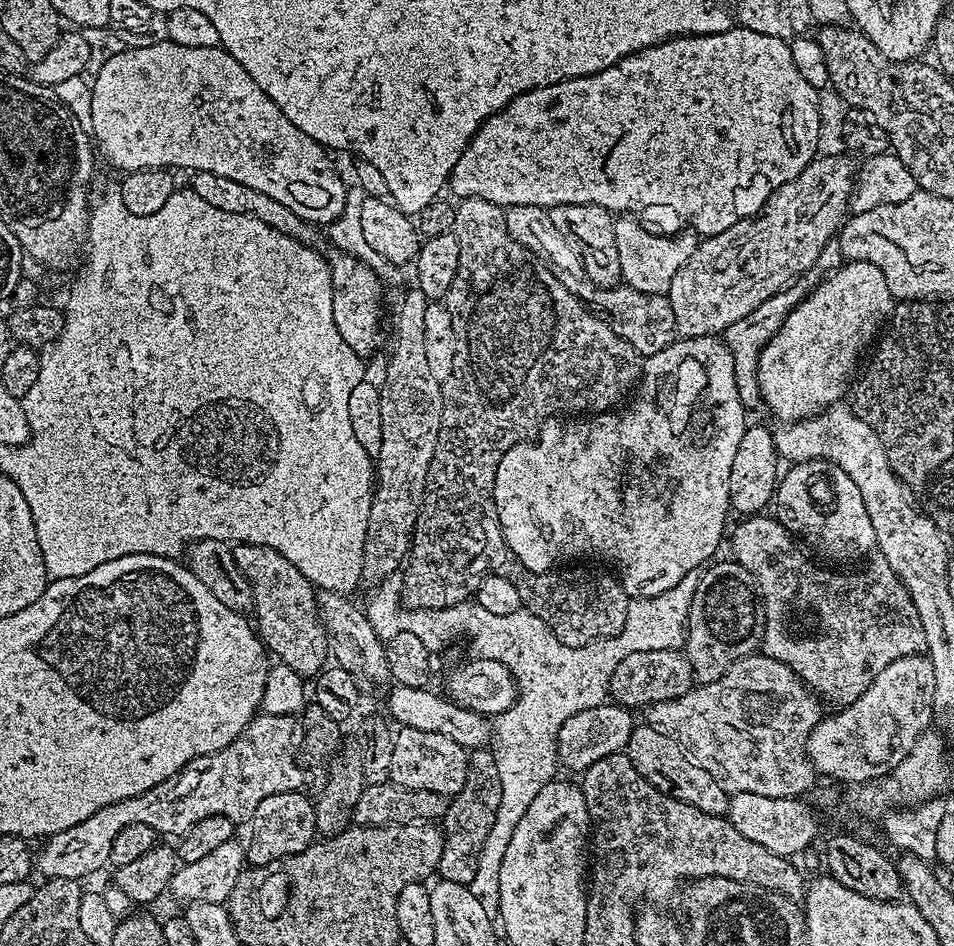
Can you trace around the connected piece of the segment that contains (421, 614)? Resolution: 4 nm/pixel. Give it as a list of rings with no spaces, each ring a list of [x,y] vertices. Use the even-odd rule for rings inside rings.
[[[692,576],[682,578],[678,586],[666,590],[657,596],[636,598],[628,605],[626,626],[616,636],[607,636],[604,640],[596,640],[581,648],[566,646],[554,635],[549,628],[536,617],[533,612],[521,610],[514,614],[490,614],[490,610],[478,606],[474,602],[455,604],[449,608],[413,608],[405,610],[401,607],[400,589],[395,583],[384,582],[366,603],[366,611],[370,626],[380,635],[380,639],[387,642],[396,632],[409,632],[418,637],[429,652],[437,653],[447,640],[455,636],[468,635],[472,639],[473,657],[482,660],[502,662],[506,670],[516,679],[516,700],[502,714],[494,717],[494,739],[491,741],[491,751],[496,753],[498,778],[502,778],[502,804],[498,806],[498,818],[494,818],[494,826],[490,826],[490,834],[486,834],[486,842],[478,858],[478,870],[474,874],[474,882],[470,885],[474,898],[482,902],[482,910],[496,918],[500,915],[500,883],[498,874],[502,870],[502,857],[506,854],[506,846],[510,846],[510,834],[514,834],[514,826],[522,814],[526,814],[526,806],[534,802],[538,790],[546,786],[557,775],[558,757],[556,754],[556,739],[558,730],[562,730],[562,722],[582,710],[590,710],[594,706],[605,703],[609,699],[608,687],[610,674],[618,667],[618,662],[630,654],[638,654],[638,650],[666,650],[667,648],[683,649],[684,638],[688,626],[688,615],[684,608],[690,610],[690,602],[694,598],[696,580]]]

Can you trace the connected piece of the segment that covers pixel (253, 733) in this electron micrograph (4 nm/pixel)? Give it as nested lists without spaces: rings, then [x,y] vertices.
[[[257,714],[253,720],[248,723],[246,726],[246,730],[242,730],[242,734],[238,734],[238,738],[234,738],[234,742],[230,742],[230,746],[222,746],[222,750],[218,750],[214,754],[206,754],[205,756],[199,756],[198,758],[194,758],[184,769],[180,772],[177,772],[176,775],[171,776],[170,778],[166,778],[166,782],[158,782],[158,786],[154,786],[150,790],[146,790],[142,794],[138,794],[134,798],[122,798],[122,802],[114,802],[113,804],[107,804],[106,806],[102,806],[99,808],[94,814],[90,814],[90,818],[86,818],[86,822],[78,822],[78,826],[70,826],[70,830],[62,830],[58,834],[54,834],[53,836],[47,837],[43,841],[44,849],[41,852],[38,852],[38,872],[41,872],[41,877],[53,880],[54,878],[70,878],[71,880],[83,881],[85,879],[84,876],[88,876],[91,872],[96,872],[100,867],[105,867],[108,864],[108,859],[110,858],[110,846],[114,846],[114,838],[118,838],[118,833],[121,830],[126,830],[126,826],[134,826],[137,824],[138,826],[150,826],[150,830],[154,830],[161,837],[164,838],[172,838],[168,836],[173,836],[173,838],[179,838],[184,835],[185,832],[189,832],[194,826],[198,826],[198,822],[202,822],[202,818],[210,818],[211,816],[225,816],[226,818],[230,818],[234,822],[240,822],[240,820],[244,820],[244,822],[251,821],[252,815],[254,814],[254,810],[258,806],[258,802],[262,802],[262,798],[270,798],[270,794],[286,794],[287,792],[298,792],[301,791],[305,787],[304,785],[304,768],[300,765],[300,760],[296,755],[301,755],[302,752],[302,741],[300,738],[300,722],[296,716],[283,716],[282,714]]]

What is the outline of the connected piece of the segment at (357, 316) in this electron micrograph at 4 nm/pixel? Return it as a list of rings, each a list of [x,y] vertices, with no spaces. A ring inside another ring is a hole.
[[[333,251],[327,257],[328,269],[332,272],[332,301],[334,302],[334,326],[342,334],[342,342],[350,346],[362,358],[380,344],[380,295],[384,288],[380,285],[377,269],[366,266],[358,258],[345,252]]]

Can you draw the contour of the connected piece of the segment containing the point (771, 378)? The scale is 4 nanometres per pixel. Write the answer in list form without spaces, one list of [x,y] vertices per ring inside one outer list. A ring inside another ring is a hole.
[[[853,260],[841,263],[825,276],[828,277],[817,288],[813,287],[798,302],[798,306],[794,306],[794,310],[784,319],[782,326],[776,329],[776,333],[769,340],[763,341],[755,357],[756,378],[763,407],[768,407],[780,422],[805,420],[808,416],[817,416],[825,408],[837,405],[841,401],[840,395],[849,391],[852,371],[855,370],[864,347],[877,339],[878,333],[889,323],[892,314],[894,298],[878,266]]]

